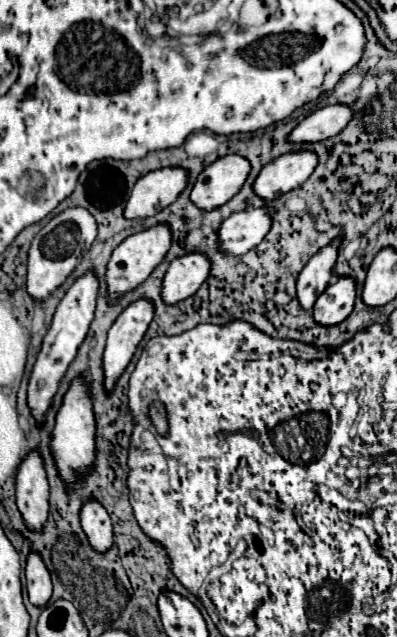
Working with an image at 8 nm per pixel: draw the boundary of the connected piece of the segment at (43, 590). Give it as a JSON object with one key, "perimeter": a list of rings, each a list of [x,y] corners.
{"perimeter":[[[32,552],[32,556],[28,556],[28,564],[26,564],[26,588],[28,588],[28,598],[34,606],[44,608],[52,596],[52,582],[48,576],[48,568],[44,568],[44,562],[40,560],[40,556],[36,556],[36,552]]]}

